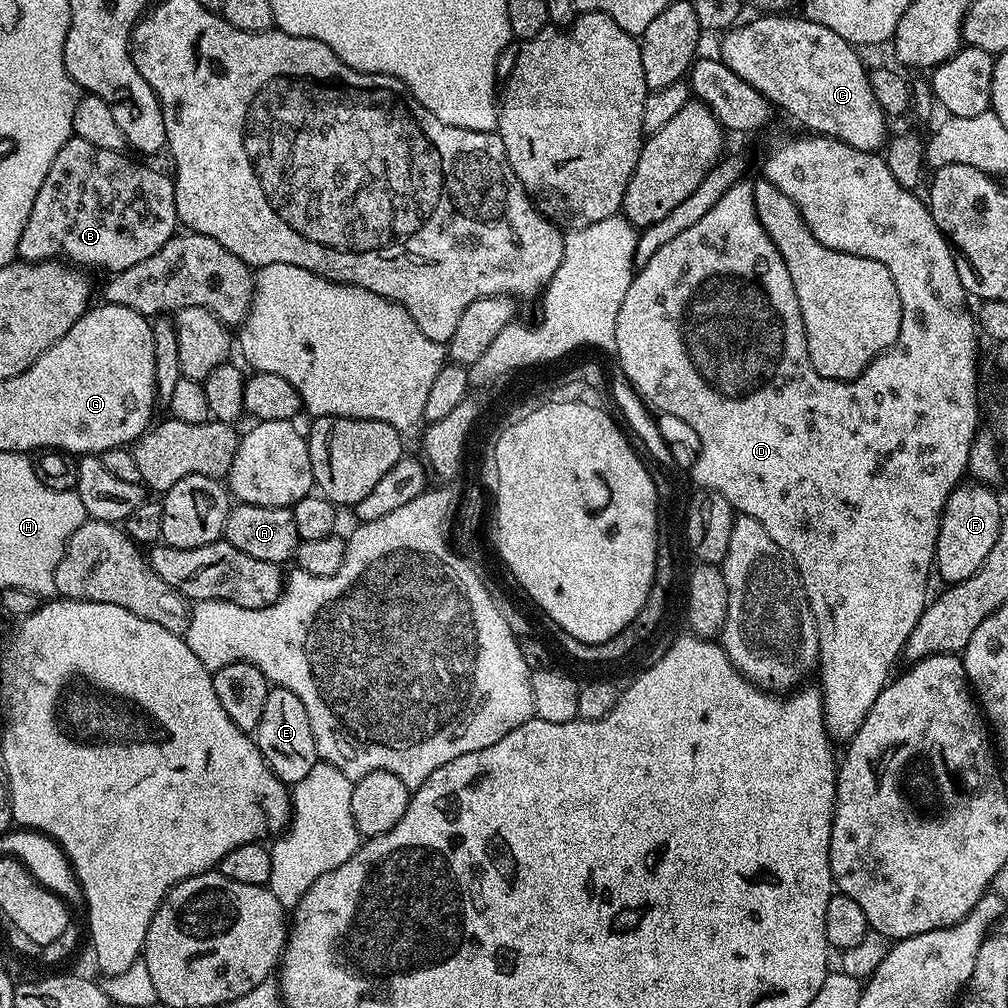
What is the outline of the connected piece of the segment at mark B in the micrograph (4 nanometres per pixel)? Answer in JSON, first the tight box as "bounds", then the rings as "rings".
{"bounds":[18,135,178,274],"rings":[[[78,135],[65,142],[46,170],[42,190],[38,190],[22,238],[18,238],[21,261],[67,262],[84,270],[109,268],[115,274],[166,246],[178,228],[176,185],[124,155],[94,146]]]}

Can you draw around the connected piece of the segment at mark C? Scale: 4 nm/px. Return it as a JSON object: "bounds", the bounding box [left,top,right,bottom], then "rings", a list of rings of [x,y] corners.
{"bounds":[719,14,886,152],"rings":[[[760,14],[757,20],[749,24],[741,23],[731,30],[723,33],[720,44],[719,59],[738,78],[742,78],[750,86],[754,86],[767,100],[771,100],[777,109],[789,112],[800,124],[808,127],[812,134],[840,140],[863,152],[876,152],[883,149],[886,144],[884,138],[884,120],[886,114],[880,108],[879,102],[868,81],[869,69],[864,68],[855,47],[848,43],[846,38],[834,34],[826,26],[813,20],[805,20],[799,15],[784,16],[788,14]]]}

